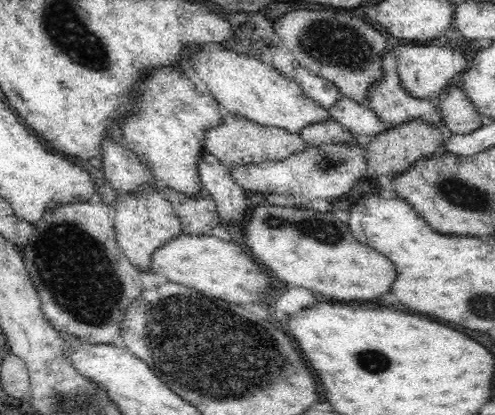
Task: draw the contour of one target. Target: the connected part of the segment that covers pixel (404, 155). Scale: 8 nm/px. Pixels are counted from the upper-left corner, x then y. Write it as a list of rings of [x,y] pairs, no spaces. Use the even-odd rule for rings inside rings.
[[[411,119],[409,122],[395,125],[377,136],[367,139],[365,179],[374,184],[380,176],[397,178],[399,174],[409,170],[413,163],[424,161],[425,158],[433,158],[442,142],[443,133],[439,131],[439,128],[423,119]]]

